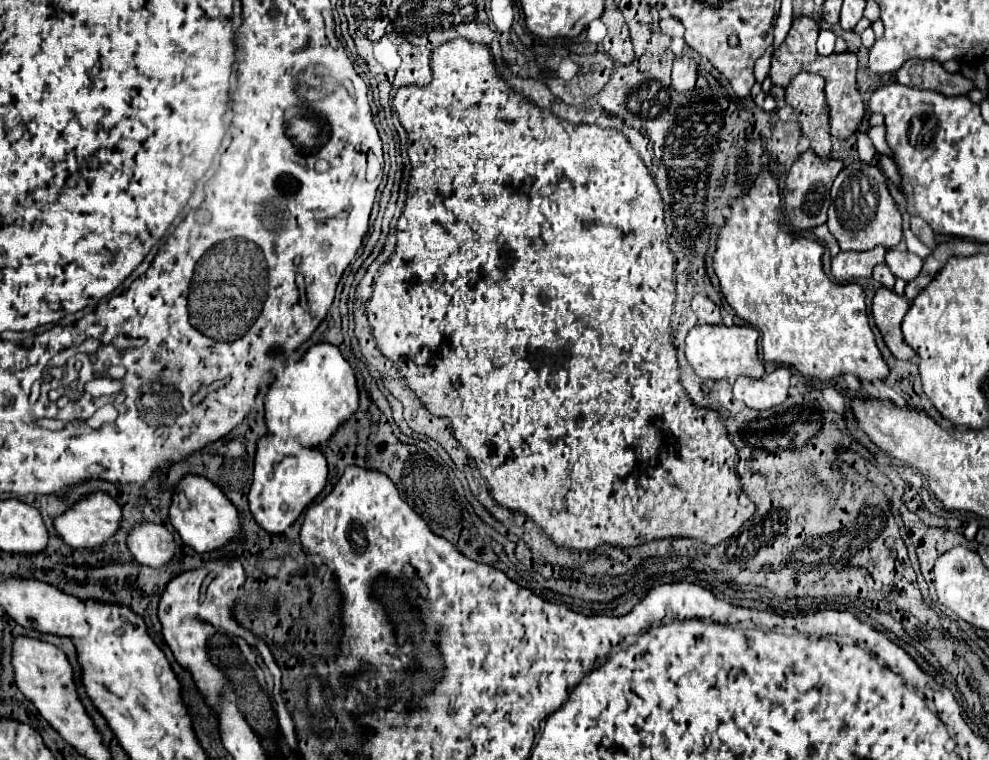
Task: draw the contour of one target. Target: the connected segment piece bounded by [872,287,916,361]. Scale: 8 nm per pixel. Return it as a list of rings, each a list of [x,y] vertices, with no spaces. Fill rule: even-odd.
[[[880,287],[872,299],[872,315],[876,327],[880,329],[892,355],[904,361],[916,359],[916,351],[910,345],[906,345],[900,331],[900,323],[908,309],[910,309],[910,301],[886,287]]]

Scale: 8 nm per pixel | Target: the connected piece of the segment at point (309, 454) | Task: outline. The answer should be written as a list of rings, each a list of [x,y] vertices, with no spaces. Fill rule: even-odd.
[[[269,433],[258,441],[254,481],[248,493],[250,513],[256,523],[268,533],[284,533],[298,515],[320,495],[326,487],[328,471],[320,449],[306,449],[298,443],[284,441],[280,435]]]

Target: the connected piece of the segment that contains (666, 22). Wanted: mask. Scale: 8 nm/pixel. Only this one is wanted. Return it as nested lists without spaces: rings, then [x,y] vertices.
[[[666,17],[660,21],[660,29],[668,37],[682,37],[684,35],[684,25],[676,17]]]

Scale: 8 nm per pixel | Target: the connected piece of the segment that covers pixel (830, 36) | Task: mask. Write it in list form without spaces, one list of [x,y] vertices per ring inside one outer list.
[[[822,29],[820,31],[820,37],[818,37],[818,53],[820,55],[830,55],[834,51],[834,41],[836,41],[834,31]]]

